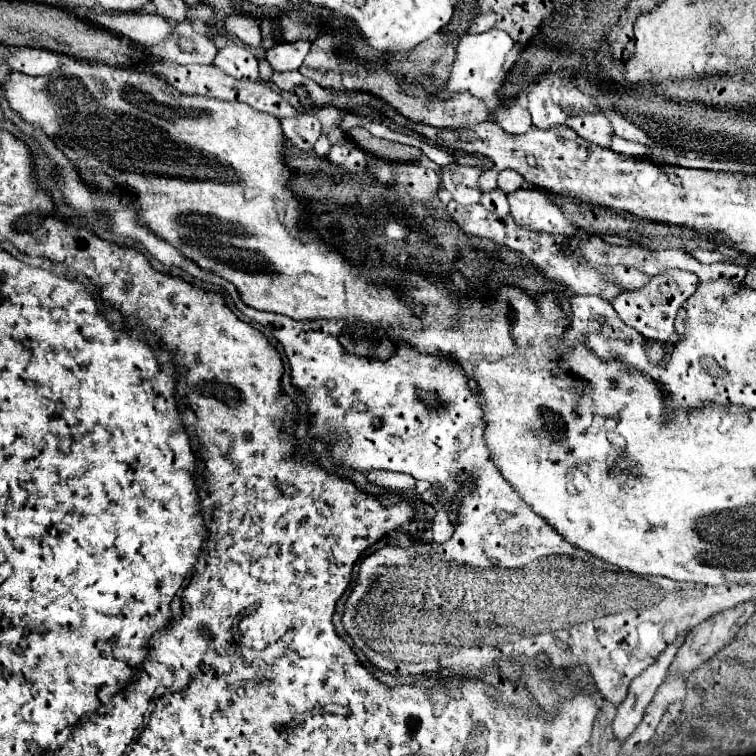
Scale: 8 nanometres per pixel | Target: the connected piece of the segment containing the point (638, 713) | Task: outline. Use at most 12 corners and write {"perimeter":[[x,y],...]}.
{"perimeter":[[679,636],[629,684],[617,706],[615,740],[625,740],[643,718],[675,658]]}

